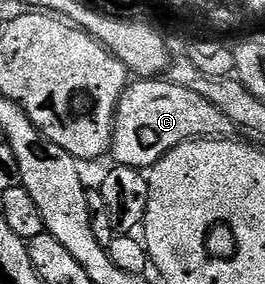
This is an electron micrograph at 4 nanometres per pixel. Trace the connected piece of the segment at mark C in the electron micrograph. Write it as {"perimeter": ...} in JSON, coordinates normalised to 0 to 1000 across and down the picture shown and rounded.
{"perimeter":[[[525,275],[483,292],[442,373],[415,546],[434,549],[438,581],[566,599],[608,553],[709,493],[872,486],[891,465],[883,430],[758,331],[668,303],[642,275]]]}

